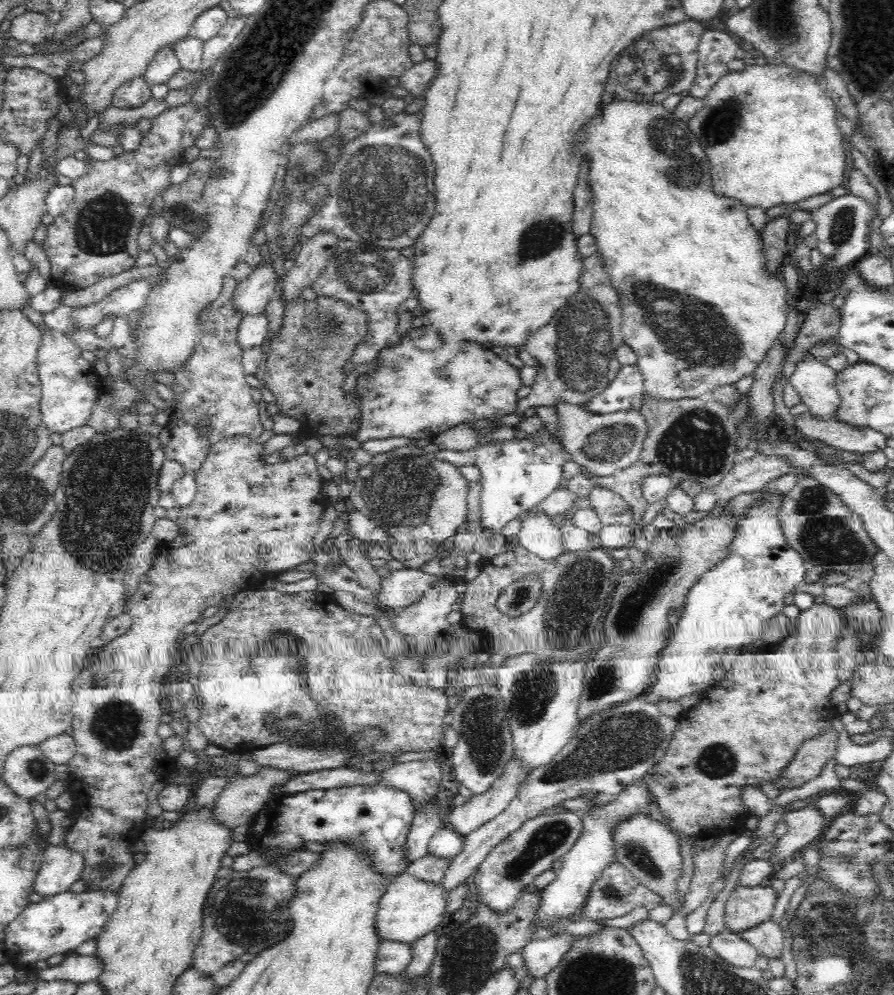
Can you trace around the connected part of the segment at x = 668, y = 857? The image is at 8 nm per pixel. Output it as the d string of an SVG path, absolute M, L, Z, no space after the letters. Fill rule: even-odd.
M634 814L623 823L616 824L612 830L614 854L611 862L619 862L630 871L640 884L654 896L663 899L663 905L676 906L676 878L680 876L682 857L678 837L656 819L647 814Z

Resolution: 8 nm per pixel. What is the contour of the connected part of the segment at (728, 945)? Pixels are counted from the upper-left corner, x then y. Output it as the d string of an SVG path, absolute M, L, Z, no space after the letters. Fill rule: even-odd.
M726 928L711 938L709 947L728 964L737 967L754 967L759 955L754 946Z

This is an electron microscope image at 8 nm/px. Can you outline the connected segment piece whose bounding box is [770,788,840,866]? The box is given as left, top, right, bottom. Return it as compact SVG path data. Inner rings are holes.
M840 788L820 790L815 801L807 803L799 810L785 813L782 818L786 821L788 831L777 840L776 855L771 858L771 862L777 862L780 866L787 860L791 860L796 854L810 846L824 832L827 822L822 813L817 810L817 800L824 795L834 794Z

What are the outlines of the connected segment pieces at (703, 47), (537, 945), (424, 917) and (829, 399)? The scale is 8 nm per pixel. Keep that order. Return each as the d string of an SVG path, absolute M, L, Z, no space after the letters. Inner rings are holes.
M704 31L697 50L697 75L689 88L689 96L702 101L714 84L728 74L728 62L736 57L738 49L736 40L723 31Z
M575 934L541 935L540 938L530 941L520 950L526 960L525 972L530 972L534 978L546 976L579 938Z
M403 872L390 880L388 892L382 896L376 913L375 926L382 941L410 942L434 930L447 914L447 900L451 891L446 891L441 882L424 882Z
M808 354L788 378L794 391L800 395L800 402L818 421L837 420L841 397L835 387L836 375L826 363L816 361L812 354Z

